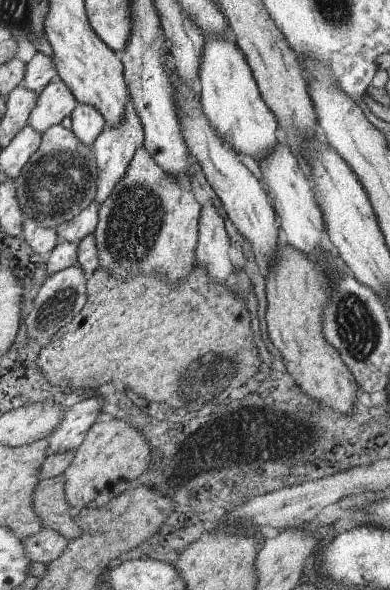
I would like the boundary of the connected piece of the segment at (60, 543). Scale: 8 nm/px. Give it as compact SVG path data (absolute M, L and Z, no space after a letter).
M46 528L22 540L26 557L30 562L38 561L38 563L48 563L58 559L68 547L68 543L70 543L68 537L62 537L62 533Z

